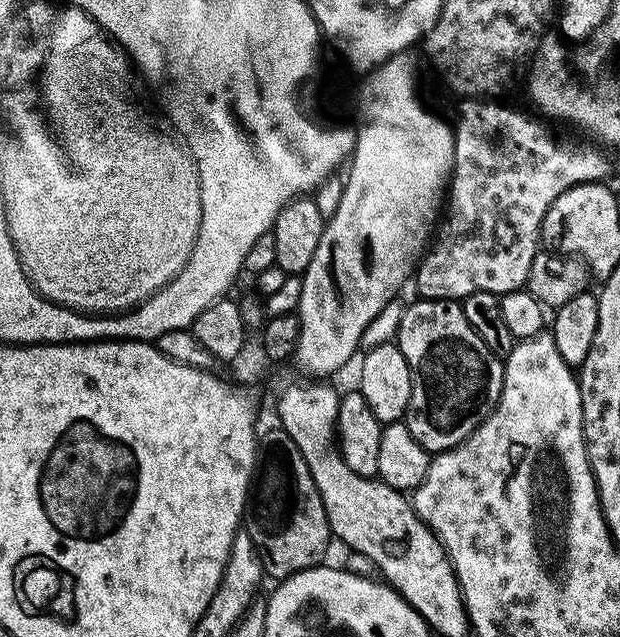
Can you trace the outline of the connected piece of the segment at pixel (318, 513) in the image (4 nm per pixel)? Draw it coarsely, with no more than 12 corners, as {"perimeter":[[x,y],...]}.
{"perimeter":[[281,428],[261,435],[244,518],[267,579],[332,543],[312,472]]}

